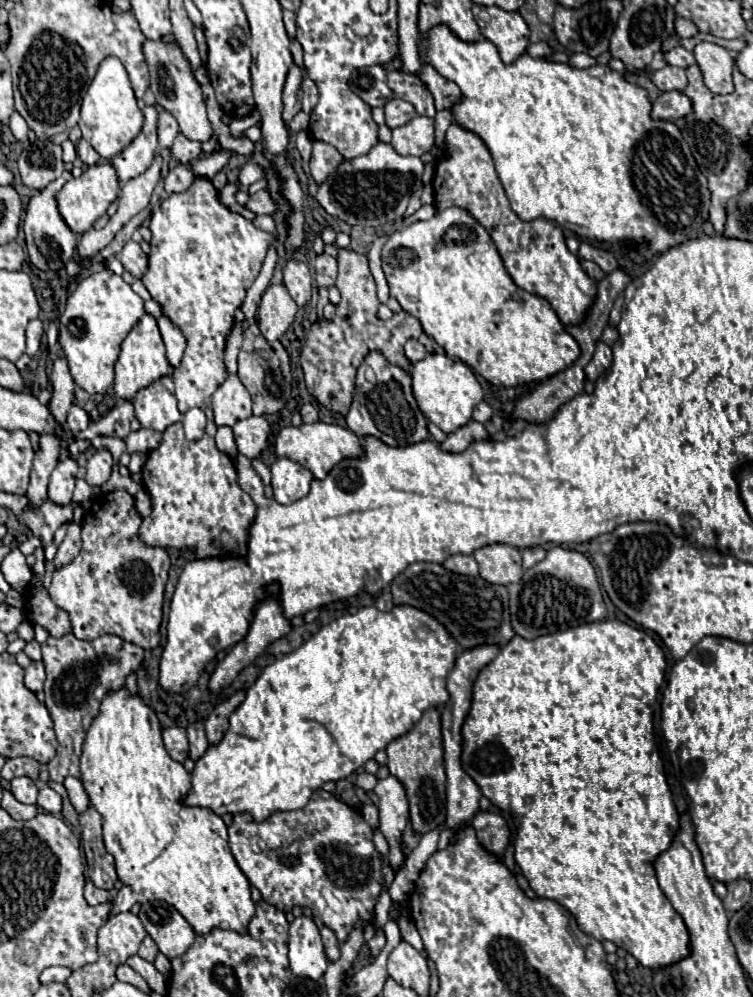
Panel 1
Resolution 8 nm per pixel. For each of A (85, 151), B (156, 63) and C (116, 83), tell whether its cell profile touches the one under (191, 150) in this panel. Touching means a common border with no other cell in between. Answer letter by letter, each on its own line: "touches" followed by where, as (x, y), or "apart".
A: apart
B: touches (189, 138)
C: apart

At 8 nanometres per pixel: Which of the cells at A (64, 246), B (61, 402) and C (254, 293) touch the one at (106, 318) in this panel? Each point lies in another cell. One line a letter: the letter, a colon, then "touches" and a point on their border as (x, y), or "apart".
A: apart
B: touches (69, 369)
C: apart

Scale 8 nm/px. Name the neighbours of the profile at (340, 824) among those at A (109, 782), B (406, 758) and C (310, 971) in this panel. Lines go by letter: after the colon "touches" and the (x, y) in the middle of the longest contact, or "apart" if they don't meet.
A: touches (236, 860)
B: apart
C: touches (316, 923)

